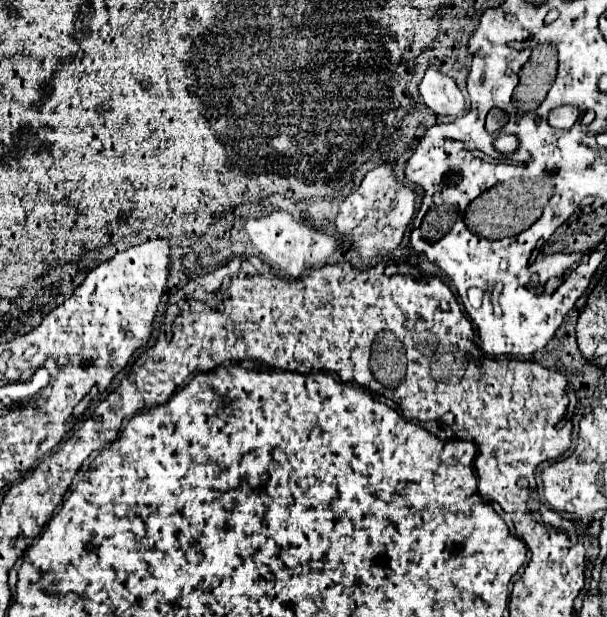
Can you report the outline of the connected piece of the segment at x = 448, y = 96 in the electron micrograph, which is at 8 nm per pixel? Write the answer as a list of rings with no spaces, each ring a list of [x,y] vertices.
[[[428,67],[420,81],[420,95],[424,105],[434,111],[434,115],[462,117],[466,103],[458,85],[452,77],[442,75],[438,69]]]

